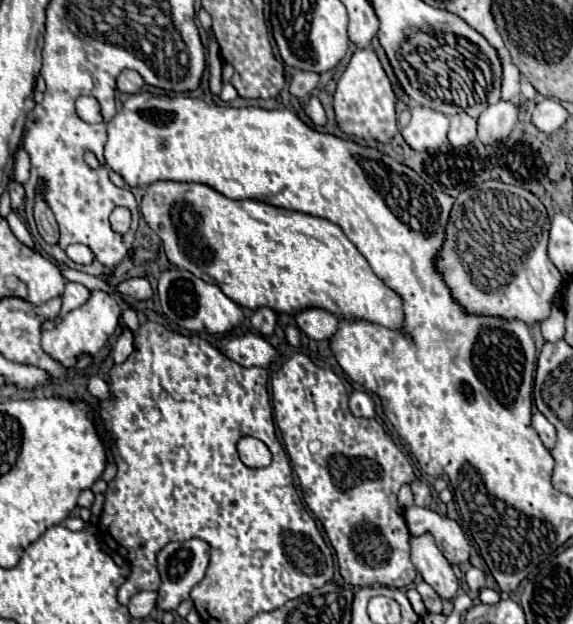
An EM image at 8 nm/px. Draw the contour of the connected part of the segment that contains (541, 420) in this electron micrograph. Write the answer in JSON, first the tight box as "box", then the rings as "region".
{"box":[532,411,556,449],"region":[[[534,411],[534,415],[532,415],[532,427],[540,435],[544,447],[552,449],[554,443],[556,443],[556,429],[554,429],[554,425],[540,411]]]}

